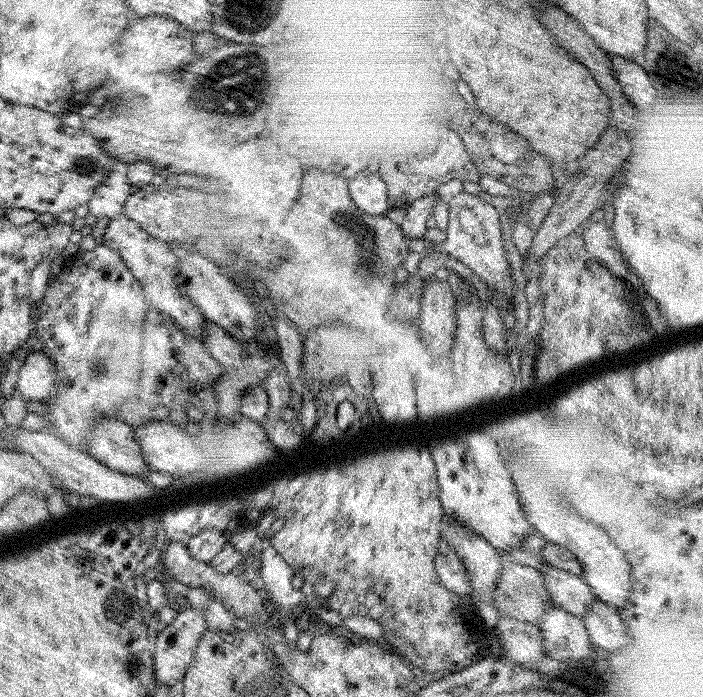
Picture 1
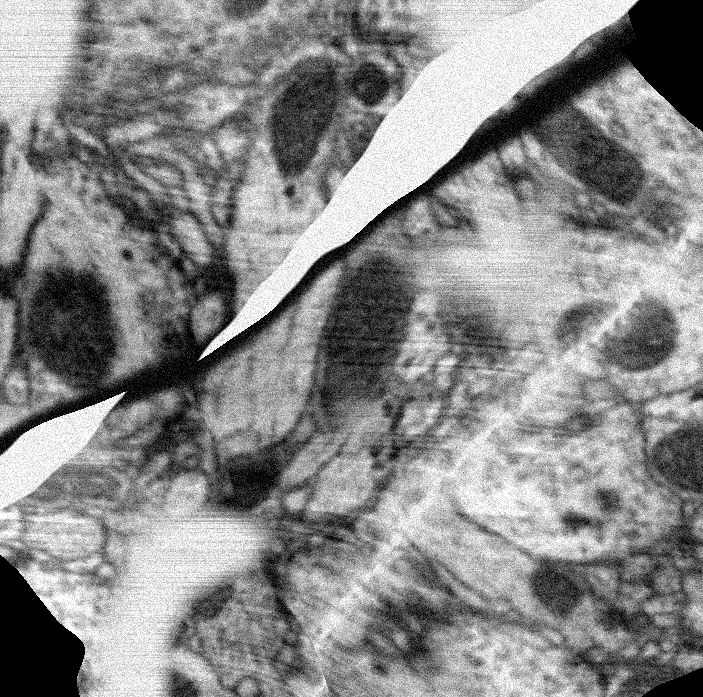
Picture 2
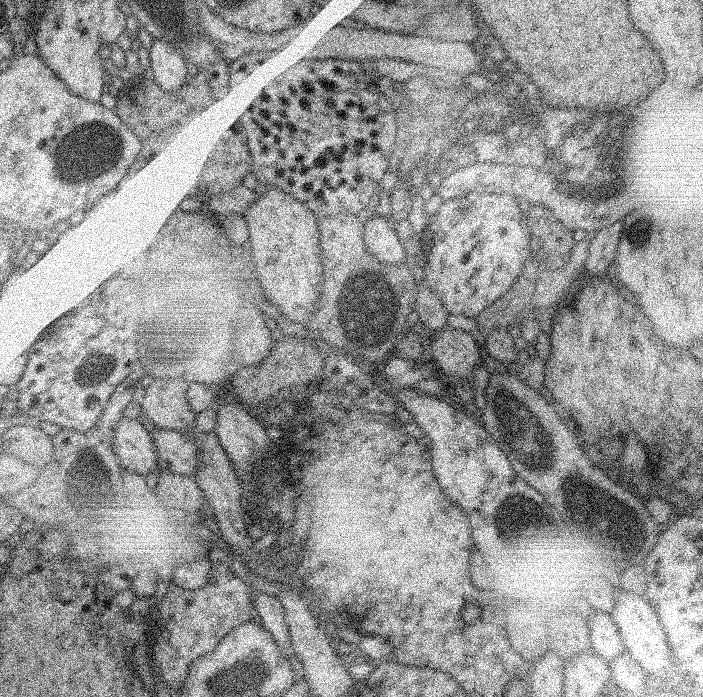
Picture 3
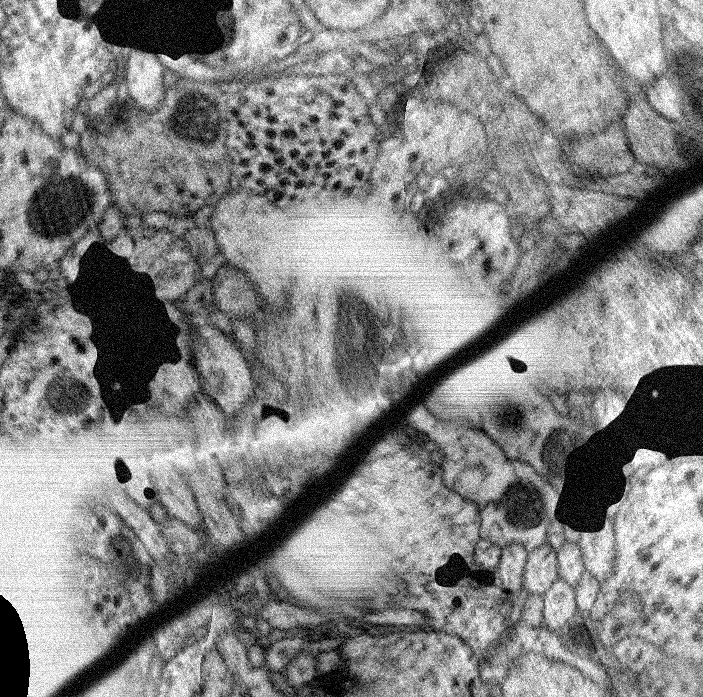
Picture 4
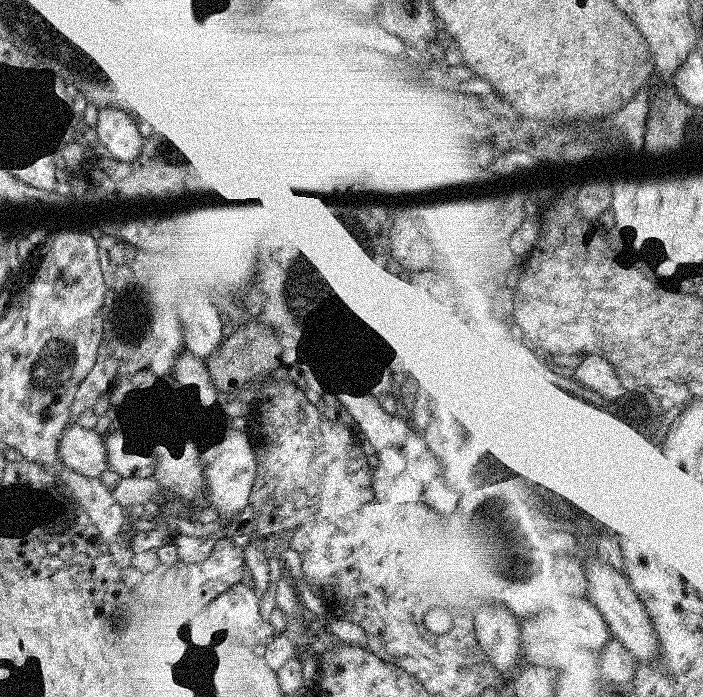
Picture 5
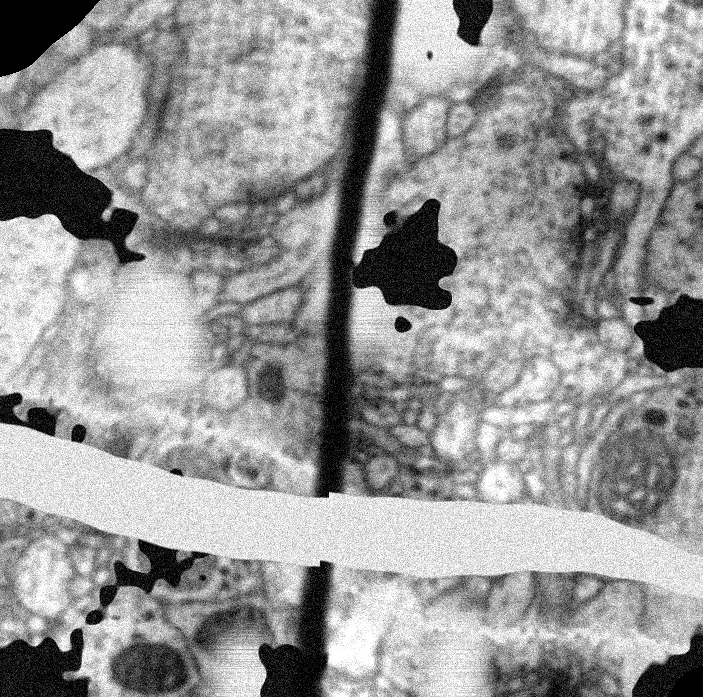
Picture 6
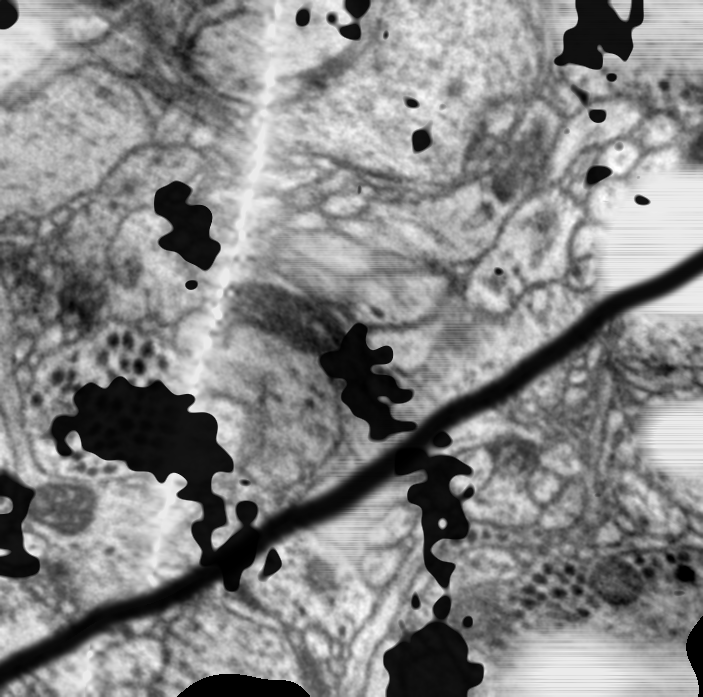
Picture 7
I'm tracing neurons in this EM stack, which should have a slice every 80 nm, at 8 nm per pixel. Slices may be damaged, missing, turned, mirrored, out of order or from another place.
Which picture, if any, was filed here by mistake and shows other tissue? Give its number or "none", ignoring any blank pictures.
2

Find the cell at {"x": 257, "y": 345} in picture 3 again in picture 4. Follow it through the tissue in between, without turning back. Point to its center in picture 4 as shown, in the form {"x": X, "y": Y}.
{"x": 224, "y": 374}

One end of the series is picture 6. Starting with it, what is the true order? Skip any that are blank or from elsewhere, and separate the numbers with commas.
6, 1, 7, 4, 5, 3

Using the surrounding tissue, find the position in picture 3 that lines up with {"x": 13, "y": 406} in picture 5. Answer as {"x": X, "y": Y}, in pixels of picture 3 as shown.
{"x": 59, "y": 396}

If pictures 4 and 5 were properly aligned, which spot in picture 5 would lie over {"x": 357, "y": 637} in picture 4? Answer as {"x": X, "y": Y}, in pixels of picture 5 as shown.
{"x": 326, "y": 644}

